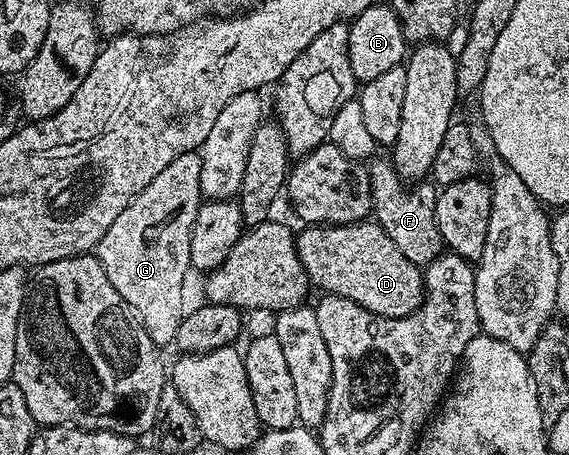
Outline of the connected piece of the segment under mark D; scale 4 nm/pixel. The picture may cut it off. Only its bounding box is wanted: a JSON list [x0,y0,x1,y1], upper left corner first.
[295,219,425,317]

